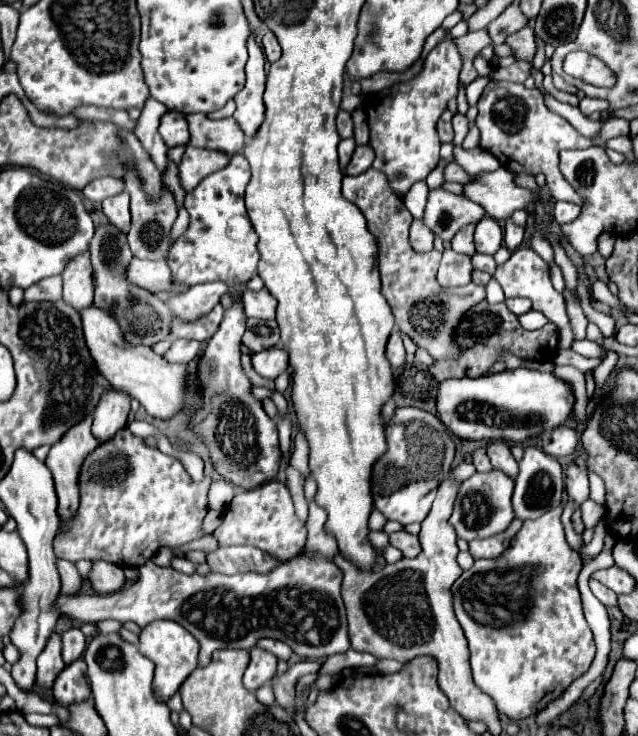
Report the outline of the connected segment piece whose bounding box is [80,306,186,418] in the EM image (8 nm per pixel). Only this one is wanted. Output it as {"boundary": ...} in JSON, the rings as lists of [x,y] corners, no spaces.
{"boundary":[[[90,306],[80,312],[86,344],[98,364],[98,370],[114,390],[126,392],[132,400],[138,400],[154,418],[170,418],[184,406],[184,382],[186,364],[170,364],[148,346],[132,346],[126,342],[122,328],[104,310]]]}

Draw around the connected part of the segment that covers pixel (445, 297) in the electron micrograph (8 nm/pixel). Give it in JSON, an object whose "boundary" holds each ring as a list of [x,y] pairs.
{"boundary":[[[370,168],[360,176],[344,176],[342,194],[346,200],[360,208],[360,212],[368,220],[368,230],[378,240],[378,268],[382,276],[382,294],[392,306],[398,330],[408,334],[414,340],[414,344],[426,348],[428,354],[436,360],[458,356],[452,332],[458,326],[462,312],[486,298],[484,286],[470,282],[460,288],[442,288],[440,284],[436,284],[436,272],[442,254],[436,250],[426,254],[412,252],[408,242],[408,228],[414,218],[404,206],[402,198],[398,198],[392,192],[392,188],[388,188],[388,180],[382,172]]]}

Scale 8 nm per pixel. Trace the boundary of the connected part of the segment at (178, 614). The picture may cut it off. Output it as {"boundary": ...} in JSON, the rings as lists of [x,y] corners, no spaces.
{"boundary":[[[310,502],[310,518],[306,522],[308,542],[304,552],[266,574],[182,574],[172,566],[162,568],[150,560],[140,566],[140,578],[130,588],[92,596],[60,594],[56,604],[62,614],[92,624],[114,618],[120,622],[132,620],[144,628],[154,620],[174,620],[200,642],[198,666],[206,666],[214,650],[248,650],[260,638],[282,640],[302,658],[328,658],[346,652],[350,648],[350,638],[346,608],[340,596],[342,572],[332,560],[326,560],[326,556],[338,552],[334,536],[324,530],[326,518],[326,510]]]}

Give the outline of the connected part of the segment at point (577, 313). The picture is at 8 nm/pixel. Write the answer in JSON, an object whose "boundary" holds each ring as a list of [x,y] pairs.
{"boundary":[[[564,288],[564,300],[566,300],[566,308],[568,308],[568,316],[570,316],[570,322],[572,322],[572,328],[574,328],[574,334],[576,334],[576,340],[578,338],[586,338],[586,316],[580,308],[580,302],[576,300],[574,292],[570,288]]]}

